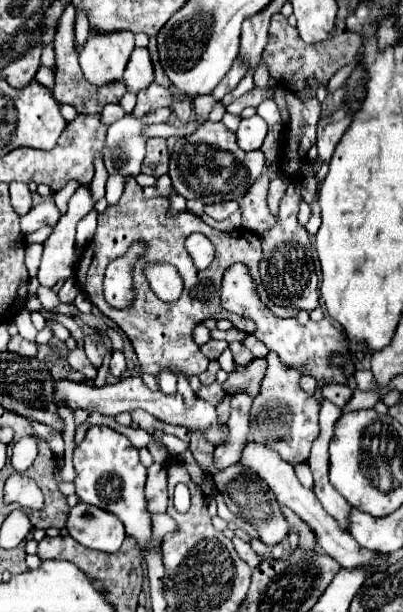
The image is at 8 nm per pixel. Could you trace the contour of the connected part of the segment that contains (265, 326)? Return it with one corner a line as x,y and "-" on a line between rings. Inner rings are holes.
235,263
225,271
223,281
221,281
221,305
235,315
251,319
257,325
257,329
255,329
257,339
261,343
265,343
269,351
275,351
283,365
301,369
301,375
311,375
317,381
345,385
347,379
355,373
355,363
351,359
351,353
347,347
347,337
343,331
339,331
329,319
323,319
319,323
309,321
307,325
301,325
295,317
289,317
289,319
275,317
275,313
259,299
257,283
253,281
253,277
245,265
-
335,353
343,357
341,365
333,365

